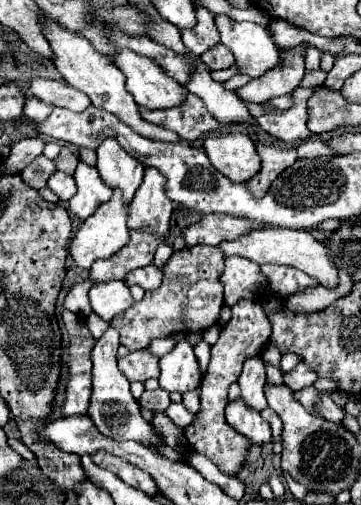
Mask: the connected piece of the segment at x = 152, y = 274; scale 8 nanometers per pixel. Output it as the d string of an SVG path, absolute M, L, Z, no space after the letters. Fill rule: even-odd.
M146 265L146 267L134 269L132 273L128 273L128 277L124 277L124 283L128 287L140 285L142 289L156 289L162 283L162 271L154 265Z

